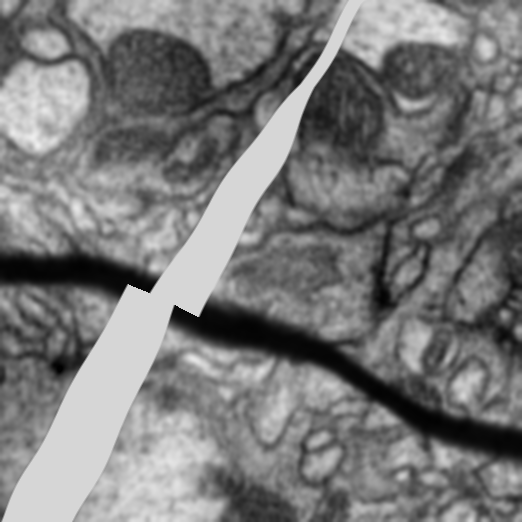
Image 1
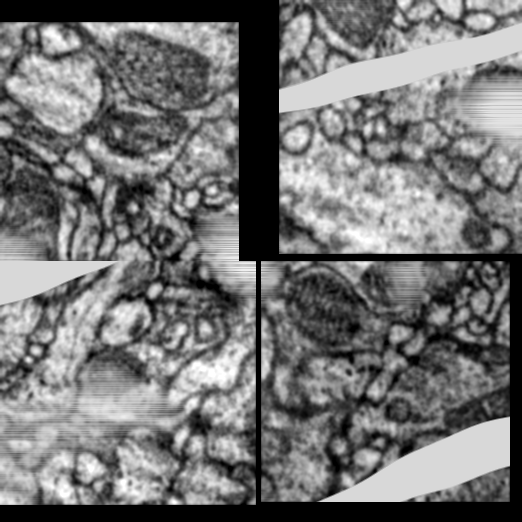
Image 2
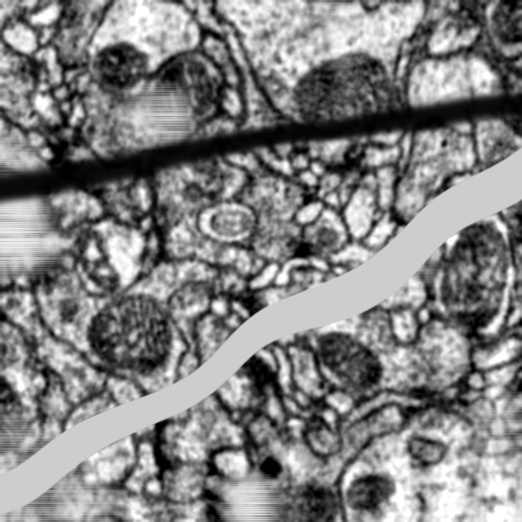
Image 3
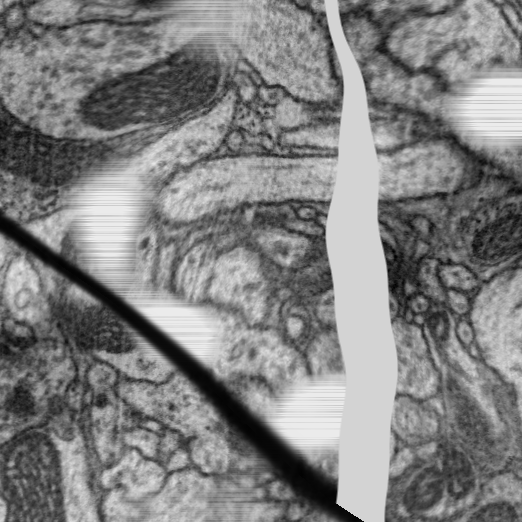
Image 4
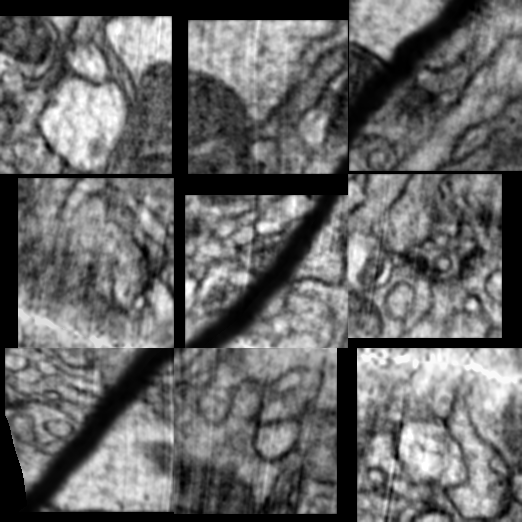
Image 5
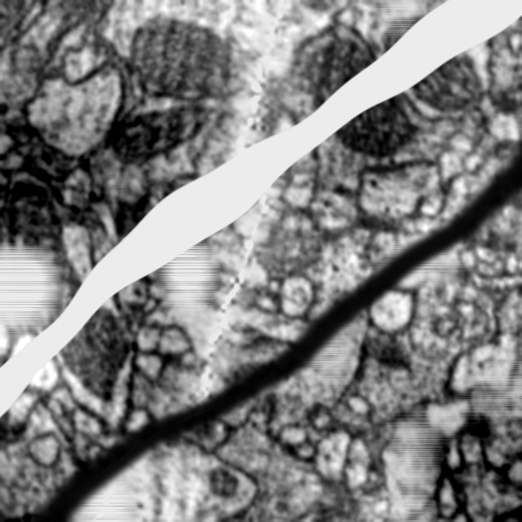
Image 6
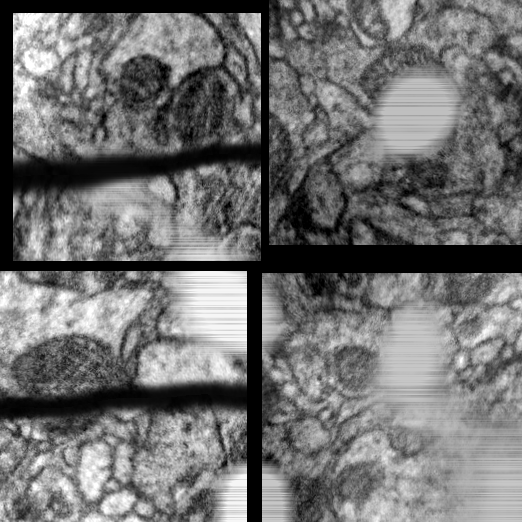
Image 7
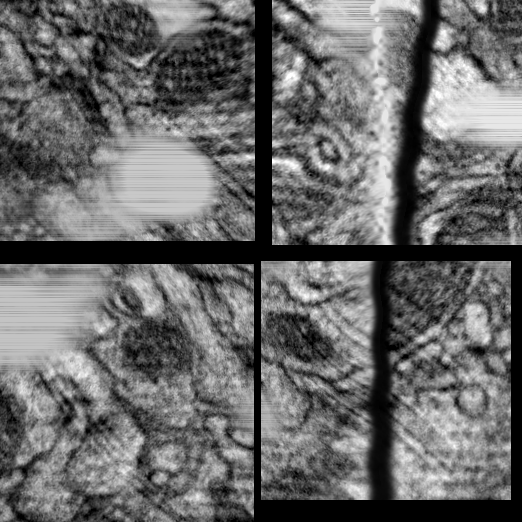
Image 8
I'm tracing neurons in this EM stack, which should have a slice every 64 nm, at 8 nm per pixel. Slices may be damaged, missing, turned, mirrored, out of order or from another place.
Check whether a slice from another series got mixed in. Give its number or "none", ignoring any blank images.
4

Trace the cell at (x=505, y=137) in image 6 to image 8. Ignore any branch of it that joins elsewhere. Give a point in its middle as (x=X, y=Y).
(x=83, y=43)

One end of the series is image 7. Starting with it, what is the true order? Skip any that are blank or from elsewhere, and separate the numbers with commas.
7, 3, 5, 1, 8, 2, 6

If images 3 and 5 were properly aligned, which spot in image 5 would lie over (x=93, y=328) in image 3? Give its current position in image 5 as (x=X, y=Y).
(x=379, y=318)

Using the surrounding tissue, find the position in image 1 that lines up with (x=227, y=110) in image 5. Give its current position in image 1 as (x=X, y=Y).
(x=191, y=79)

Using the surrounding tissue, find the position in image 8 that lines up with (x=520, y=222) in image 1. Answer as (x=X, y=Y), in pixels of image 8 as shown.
(x=20, y=152)

